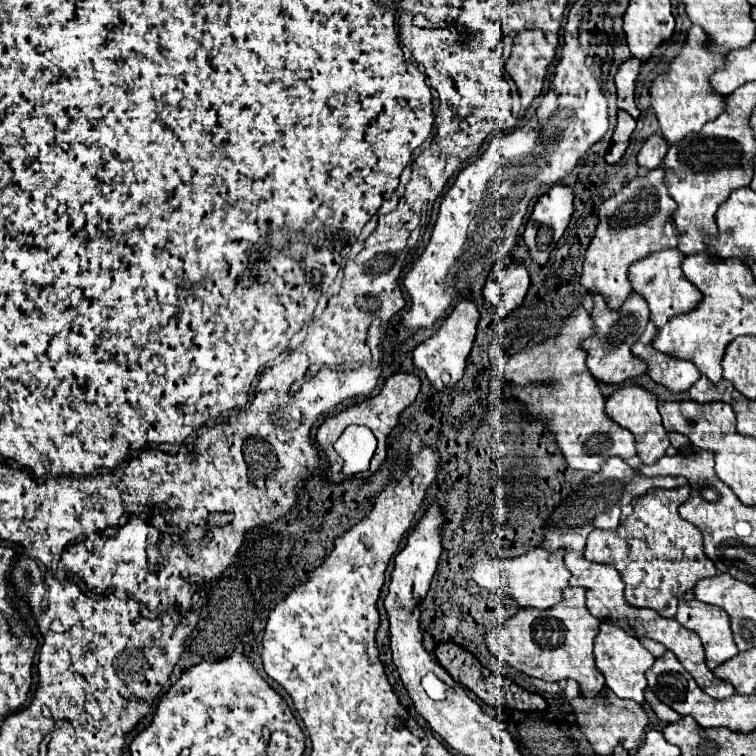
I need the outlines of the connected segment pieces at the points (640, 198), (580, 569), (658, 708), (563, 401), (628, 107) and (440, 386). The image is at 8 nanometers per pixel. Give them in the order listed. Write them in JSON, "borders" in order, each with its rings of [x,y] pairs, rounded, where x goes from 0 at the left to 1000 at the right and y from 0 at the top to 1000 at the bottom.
{"borders":[[[[869,221],[829,242],[816,258],[798,266],[792,274],[792,298],[782,324],[774,332],[769,377],[779,388],[795,388],[808,406],[824,403],[835,390],[835,372],[829,366],[832,351],[856,340],[864,332],[877,332],[898,324],[898,306],[888,284],[896,271],[885,258],[880,242],[880,221]]],[[[750,729],[747,747],[755,755],[755,769],[753,771],[766,774],[766,776],[776,776],[776,806],[782,808],[782,813],[792,816],[800,824],[811,824],[811,827],[819,827],[821,832],[829,832],[829,837],[835,837],[843,845],[858,843],[858,845],[866,845],[866,848],[877,851],[882,858],[888,858],[893,864],[893,869],[901,874],[901,880],[917,893],[922,906],[935,919],[940,919],[946,925],[962,925],[972,917],[972,909],[964,901],[951,898],[948,893],[943,893],[940,885],[935,885],[933,858],[927,853],[925,840],[919,840],[919,835],[909,835],[893,819],[877,819],[866,806],[845,806],[845,803],[837,803],[837,800],[829,798],[827,774],[824,774],[824,766],[821,766],[821,761],[813,750],[795,747],[795,745],[782,745],[771,737],[771,731],[761,731],[761,729]]],[[[856,911],[856,917],[853,917],[853,927],[861,933],[861,938],[866,940],[866,946],[869,946],[874,954],[880,954],[880,956],[896,954],[896,951],[901,948],[901,946],[893,943],[888,935],[882,935],[880,930],[874,930],[874,927],[866,922],[866,917],[864,917],[861,911]]],[[[766,406],[763,414],[747,425],[737,446],[721,448],[705,459],[694,459],[668,483],[668,501],[676,507],[679,522],[694,536],[694,546],[721,554],[753,618],[774,626],[790,626],[811,602],[824,607],[840,602],[840,578],[803,552],[803,528],[776,488],[776,464],[769,459],[769,454],[782,440],[784,425],[779,414]]],[[[835,75],[829,78],[816,99],[813,99],[813,112],[816,112],[816,139],[819,144],[827,144],[832,152],[837,152],[840,157],[845,155],[845,144],[840,139],[840,110],[843,110],[843,102],[845,102],[845,94],[848,94],[848,81]]],[[[615,396],[586,425],[581,438],[575,443],[570,443],[565,451],[560,451],[546,464],[546,483],[565,496],[565,501],[575,517],[586,517],[589,512],[599,512],[599,509],[604,509],[604,504],[612,501],[615,485],[618,485],[618,472],[623,467],[623,456],[628,448],[631,422],[634,422],[631,406],[626,403],[626,398]]]]}

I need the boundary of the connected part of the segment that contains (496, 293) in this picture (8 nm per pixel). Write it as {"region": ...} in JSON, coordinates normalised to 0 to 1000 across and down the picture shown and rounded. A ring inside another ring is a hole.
{"region":[[[657,347],[644,366],[639,394],[652,409],[655,419],[668,422],[676,411],[681,411],[692,401],[697,382],[700,382],[700,361],[692,348],[667,351]]]}

